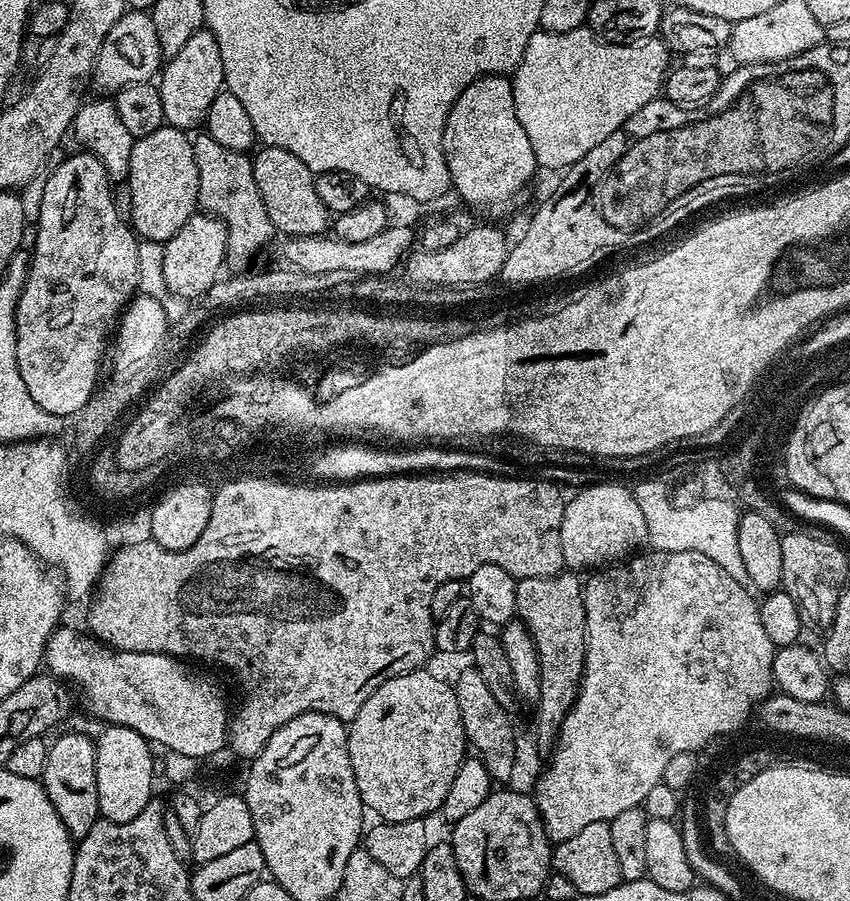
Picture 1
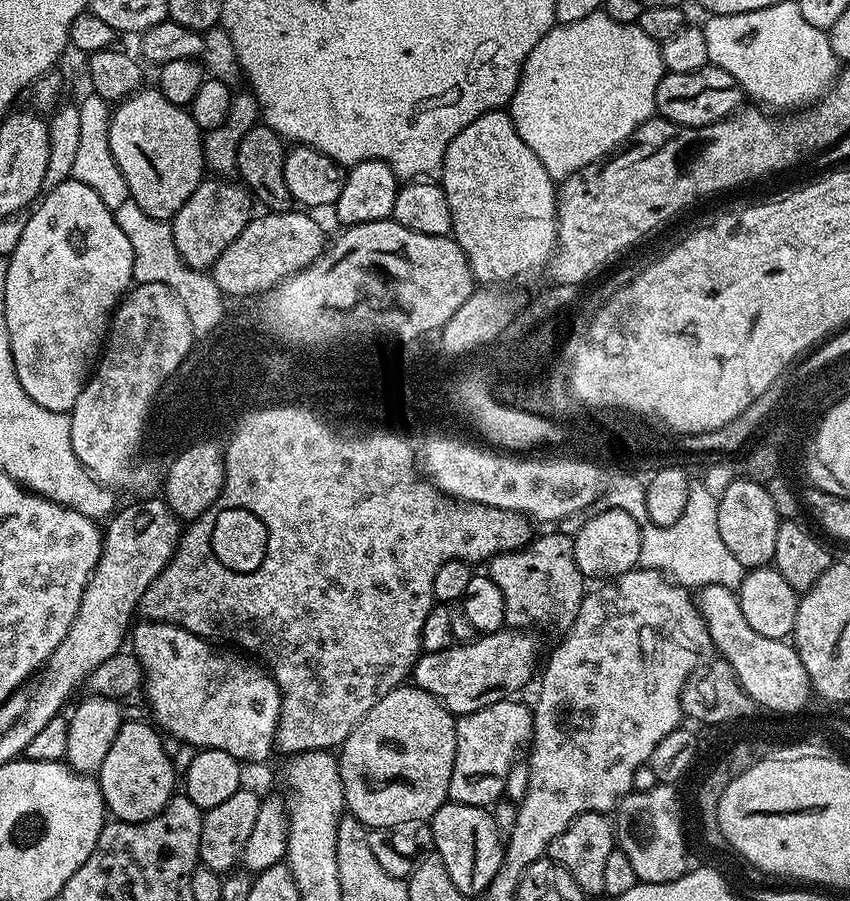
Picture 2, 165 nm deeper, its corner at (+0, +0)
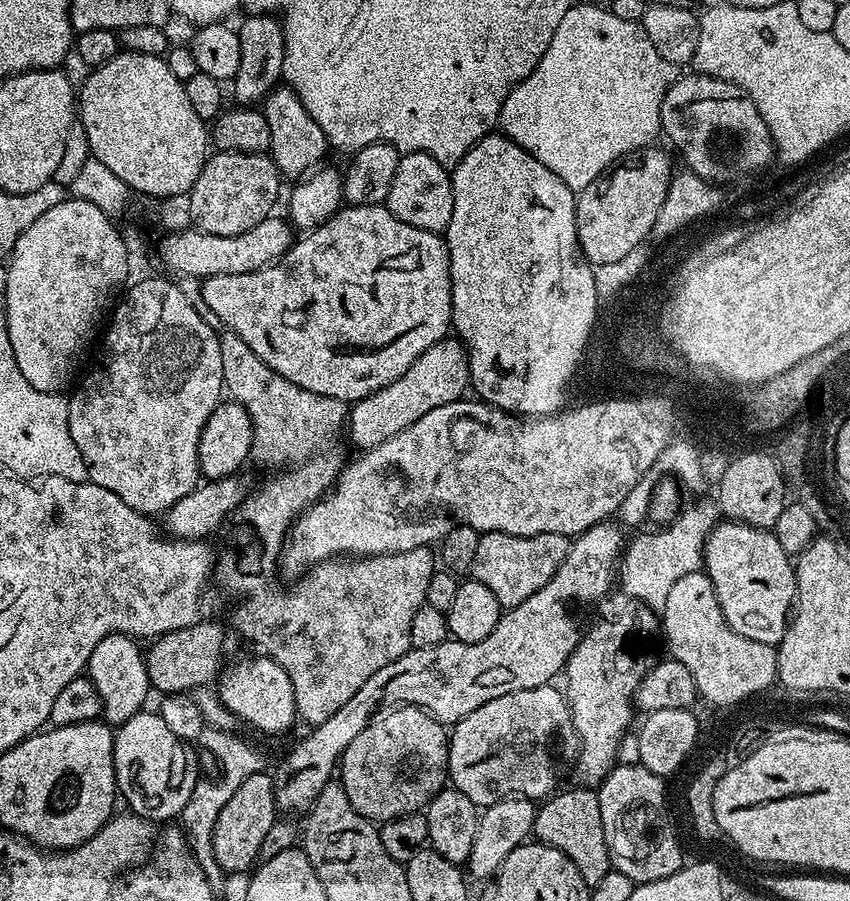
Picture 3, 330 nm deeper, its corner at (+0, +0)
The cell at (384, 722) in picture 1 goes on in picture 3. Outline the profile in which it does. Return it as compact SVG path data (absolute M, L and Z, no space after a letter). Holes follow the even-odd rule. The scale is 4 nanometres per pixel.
M392 706L377 712L366 730L362 730L362 734L358 734L358 738L354 738L350 746L346 746L344 755L340 758L338 780L344 785L350 806L354 806L358 814L373 822L393 820L421 811L439 794L448 780L449 735L449 729L422 708Z

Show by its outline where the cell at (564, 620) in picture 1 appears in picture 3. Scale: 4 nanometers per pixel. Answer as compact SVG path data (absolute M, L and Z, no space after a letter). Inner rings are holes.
M485 532L474 553L471 579L482 582L498 598L501 609L507 610L526 602L530 594L542 590L558 570L568 553L569 537L562 534L511 536L501 532Z

